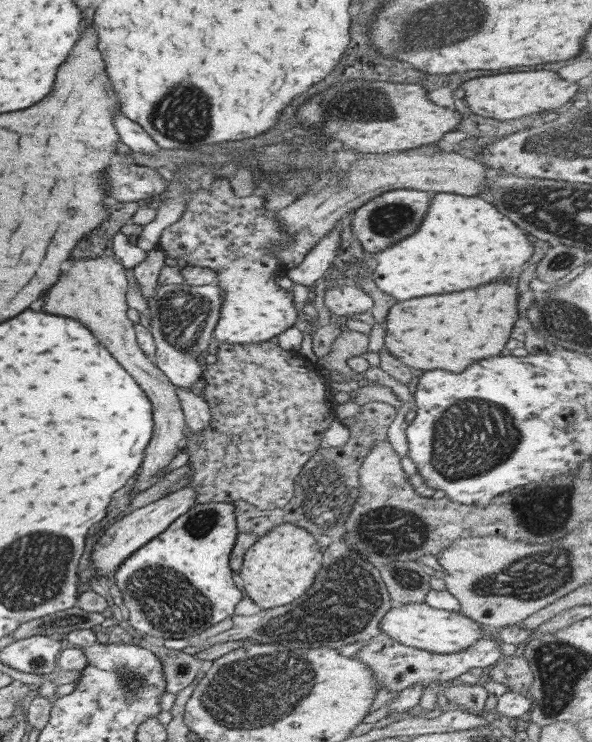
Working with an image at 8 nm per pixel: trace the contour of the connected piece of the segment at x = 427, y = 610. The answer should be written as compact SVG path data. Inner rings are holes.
M423 603L395 604L381 618L381 633L403 646L425 650L433 654L455 654L483 640L483 626L466 615L436 610Z

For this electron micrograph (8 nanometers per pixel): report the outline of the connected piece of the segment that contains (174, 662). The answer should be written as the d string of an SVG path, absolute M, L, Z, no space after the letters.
M157 648L157 659L165 664L165 689L163 692L171 696L179 693L183 688L189 687L199 672L204 670L207 664L199 658L183 652L169 652L163 656L163 648Z

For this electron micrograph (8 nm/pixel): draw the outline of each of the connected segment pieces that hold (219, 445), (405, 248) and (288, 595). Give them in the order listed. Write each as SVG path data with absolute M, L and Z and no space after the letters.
M275 338L260 343L251 344L227 344L221 343L215 352L215 362L211 364L205 363L202 366L203 388L201 388L201 398L207 403L210 414L210 421L200 433L191 433L186 431L184 438L179 445L179 451L188 453L188 473L189 482L185 482L183 486L190 486L194 490L194 502L205 504L209 502L225 502L232 503L233 500L245 500L249 504L253 504L259 510L273 510L285 508L285 505L293 496L294 478L299 474L301 467L307 462L313 453L321 446L321 434L333 420L338 421L333 414L333 410L327 408L323 402L330 395L326 390L329 378L319 374L317 365L313 365L309 361L305 361L298 352L283 350L277 346Z
M454 193L434 194L425 212L419 228L401 242L376 252L370 257L373 270L371 282L381 292L388 294L396 301L409 300L425 294L443 294L443 292L459 292L465 288L475 288L485 282L493 282L497 278L511 276L511 270L523 266L531 256L533 248L525 234L517 230L505 216L501 216L493 204L476 196L462 196Z
M280 523L268 529L244 552L241 568L238 570L236 580L244 595L250 598L261 610L275 608L289 604L295 598L300 597L310 586L321 568L322 548L315 543L316 538L304 528L289 524Z

